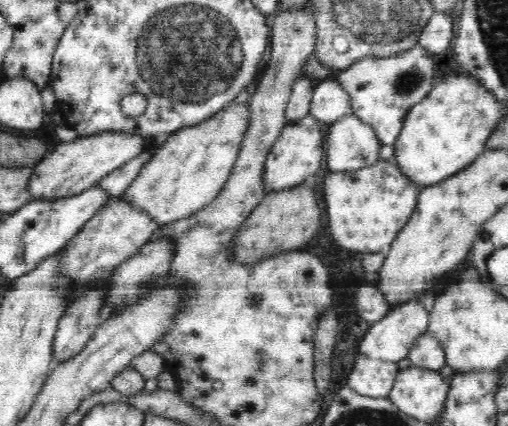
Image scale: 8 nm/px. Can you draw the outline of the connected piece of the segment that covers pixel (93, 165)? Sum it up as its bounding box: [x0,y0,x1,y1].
[27,133,150,202]

